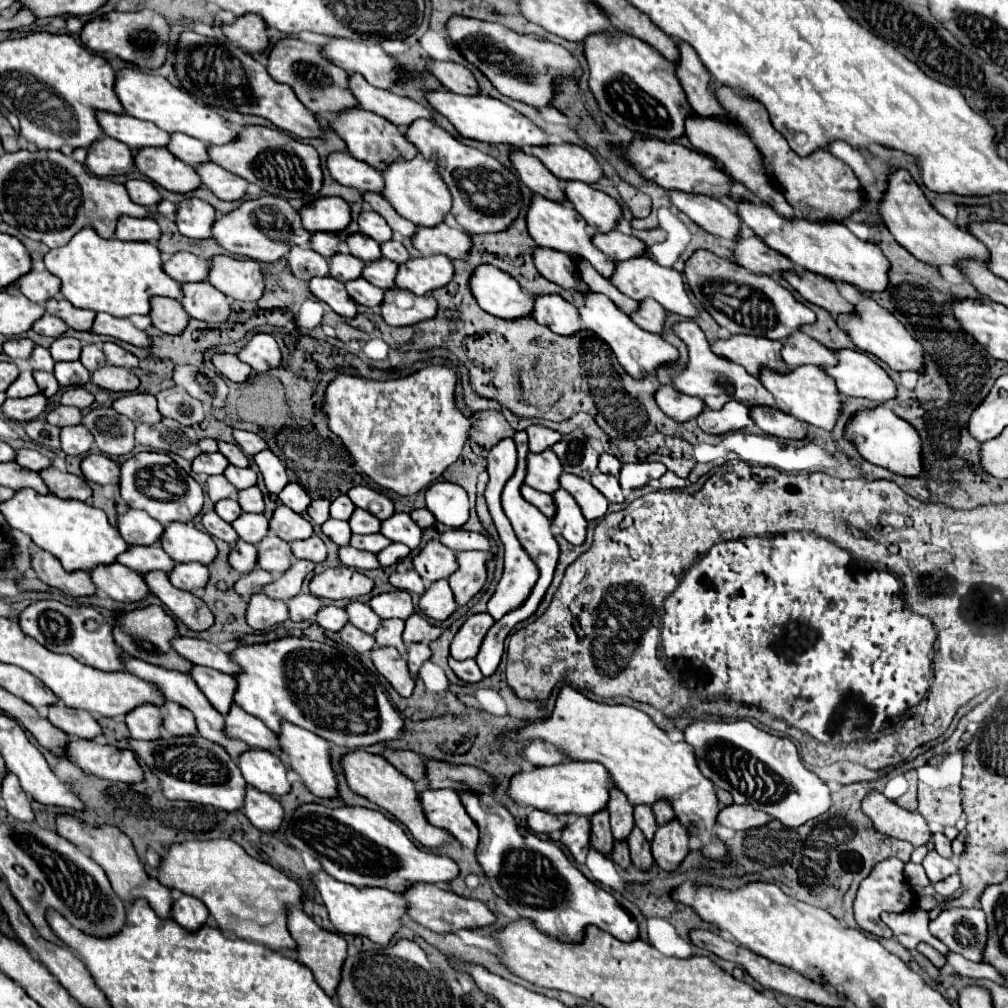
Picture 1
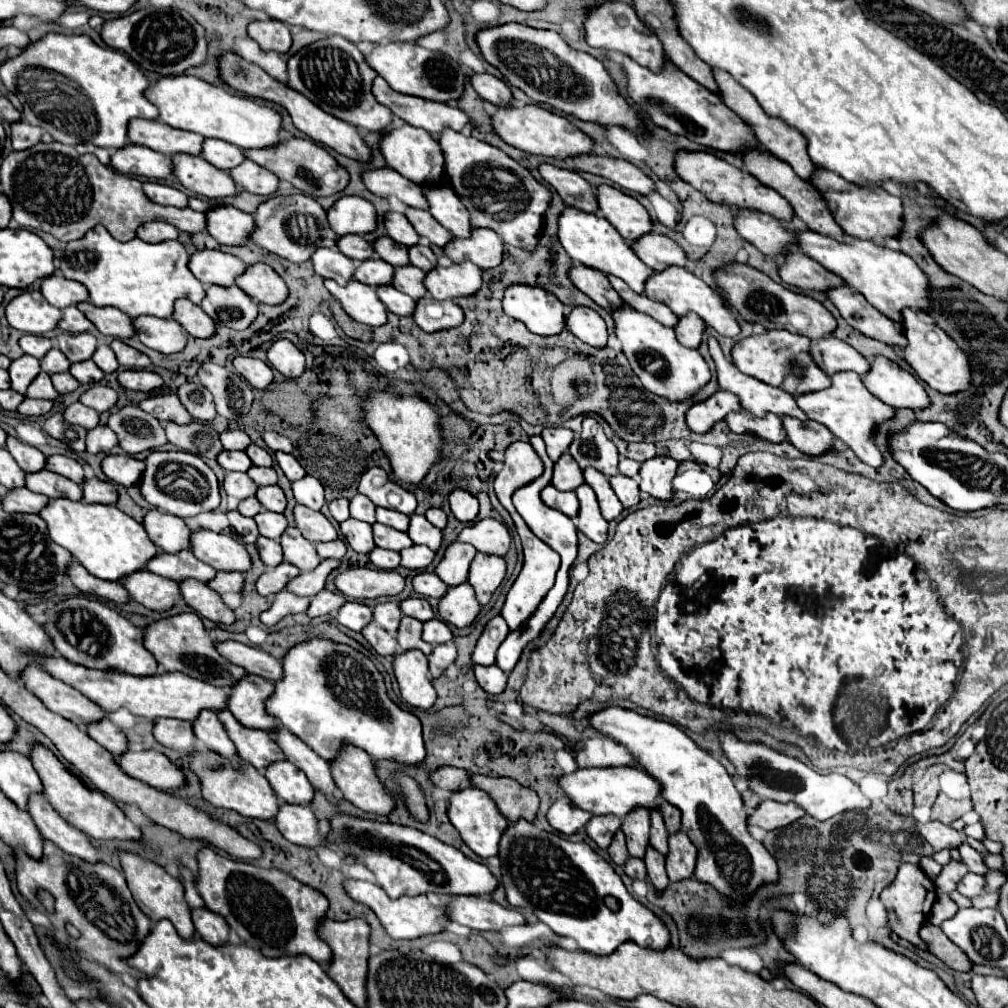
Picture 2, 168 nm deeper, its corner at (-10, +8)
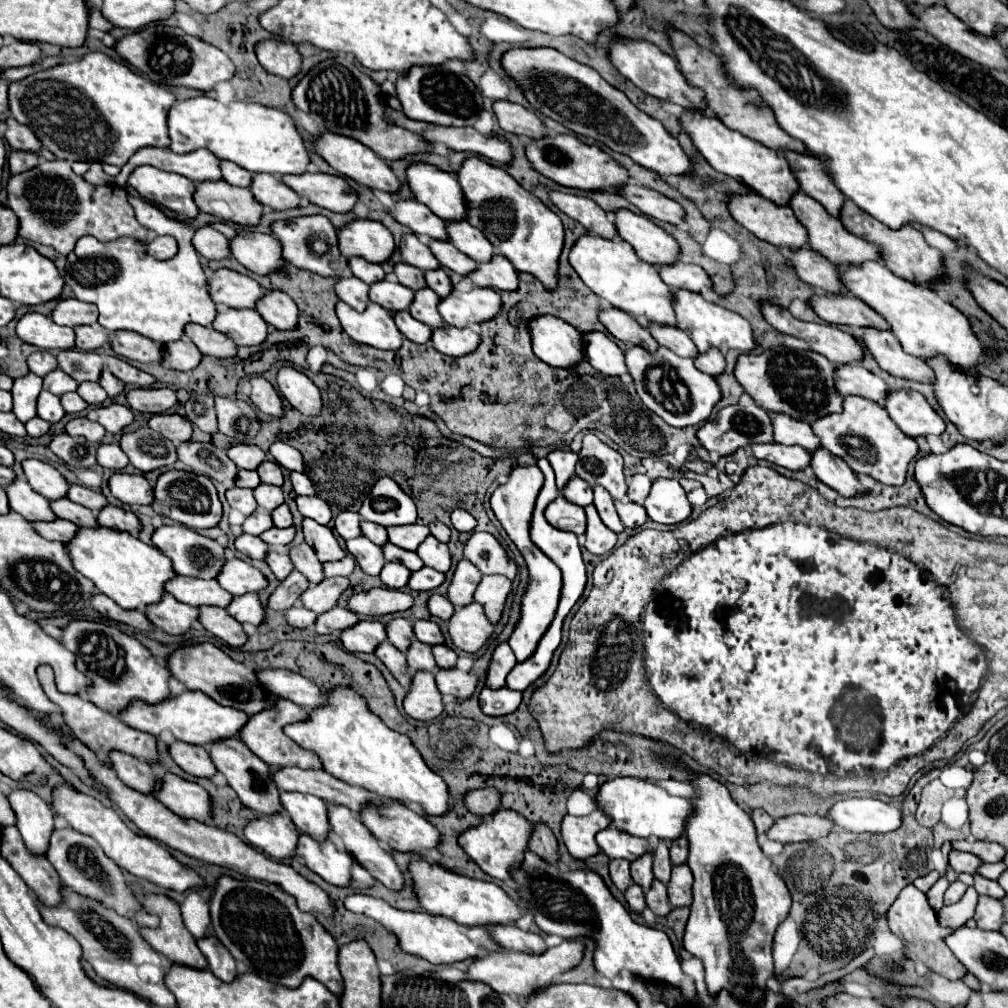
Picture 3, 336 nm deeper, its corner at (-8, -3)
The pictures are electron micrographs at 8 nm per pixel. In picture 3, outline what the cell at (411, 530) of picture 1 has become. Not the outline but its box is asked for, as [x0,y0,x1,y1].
[417,536,451,572]

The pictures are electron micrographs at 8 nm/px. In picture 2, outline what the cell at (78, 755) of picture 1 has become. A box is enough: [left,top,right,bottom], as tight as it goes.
[119,751,187,791]

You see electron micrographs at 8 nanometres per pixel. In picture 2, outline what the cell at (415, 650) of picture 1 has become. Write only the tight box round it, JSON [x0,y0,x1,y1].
[429,641,457,677]

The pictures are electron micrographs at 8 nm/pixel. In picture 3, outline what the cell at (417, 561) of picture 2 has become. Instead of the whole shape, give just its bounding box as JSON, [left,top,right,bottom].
[407,566,445,592]

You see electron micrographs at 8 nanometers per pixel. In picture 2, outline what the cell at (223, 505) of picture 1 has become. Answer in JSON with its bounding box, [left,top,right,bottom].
[239,497,263,517]

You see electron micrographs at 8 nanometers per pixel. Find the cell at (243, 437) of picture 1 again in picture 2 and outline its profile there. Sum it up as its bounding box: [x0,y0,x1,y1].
[263,433,293,453]

